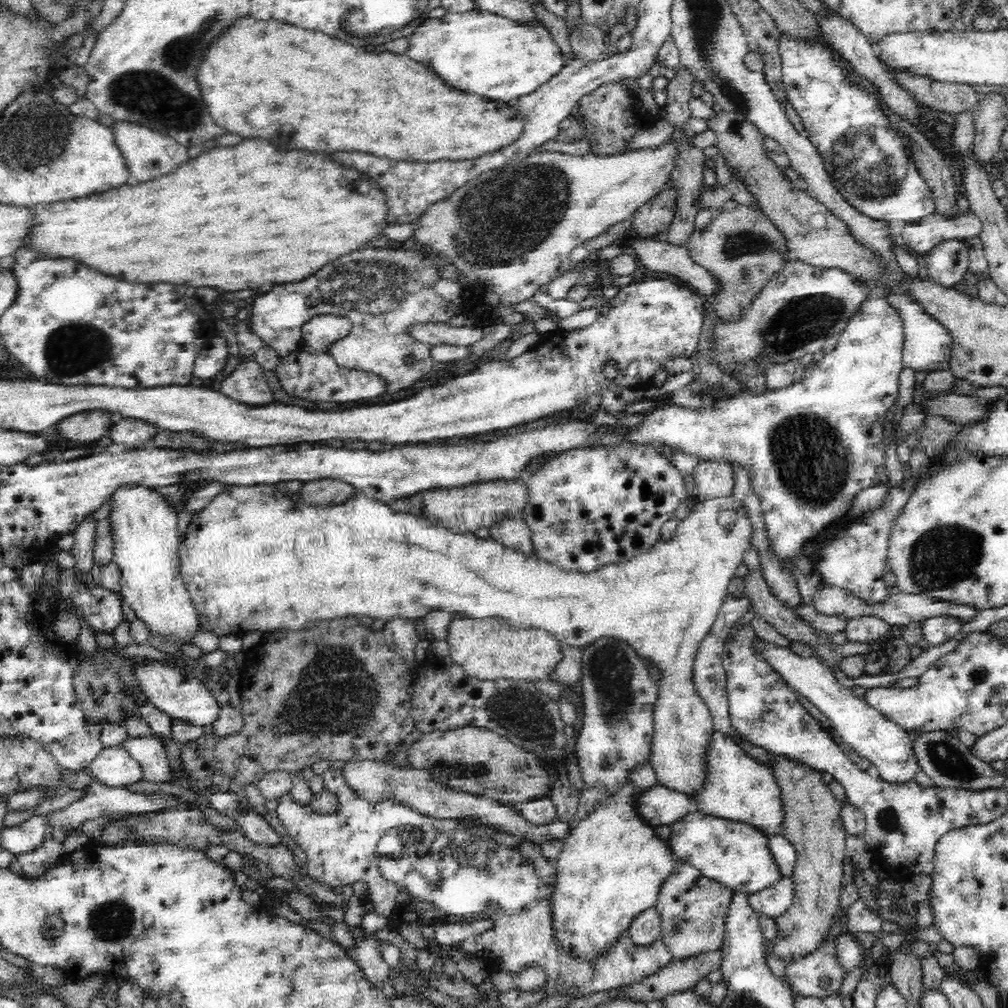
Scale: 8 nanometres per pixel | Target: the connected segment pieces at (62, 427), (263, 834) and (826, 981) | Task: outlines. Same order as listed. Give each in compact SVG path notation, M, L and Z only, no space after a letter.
M103 410L79 412L64 418L55 427L68 440L90 443L100 440L117 418L116 414Z
M248 810L244 811L242 815L237 815L235 820L244 836L255 844L266 845L266 847L284 847L282 838L266 818Z
M830 937L818 950L785 968L786 984L793 995L825 999L837 994L847 972L836 960L836 938Z

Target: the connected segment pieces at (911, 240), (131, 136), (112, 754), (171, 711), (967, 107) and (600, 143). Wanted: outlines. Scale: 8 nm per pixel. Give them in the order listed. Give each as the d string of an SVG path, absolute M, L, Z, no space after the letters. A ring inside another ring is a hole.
M972 210L958 216L946 218L937 212L926 216L918 223L905 223L899 226L901 243L907 250L927 255L934 246L950 239L965 239L979 236L982 230L981 220Z
M114 120L112 132L127 164L130 173L128 182L132 185L164 176L182 166L189 159L187 147L182 146L171 136L166 136L141 124Z
M121 746L104 747L86 772L111 788L123 788L143 780L140 763Z
M144 660L136 664L136 680L148 697L149 703L158 710L171 716L190 723L192 726L208 726L218 720L221 706L218 705L212 692L196 677L190 678L186 670L176 664L151 662Z
M898 72L893 79L922 106L952 115L973 112L982 98L982 94L974 91L973 85L935 82L927 76L911 76L903 72Z
M608 81L582 96L578 103L579 114L585 124L585 137L591 142L592 153L614 155L628 151L626 143L635 134L650 128L658 118L644 108L638 94L628 90L619 81Z

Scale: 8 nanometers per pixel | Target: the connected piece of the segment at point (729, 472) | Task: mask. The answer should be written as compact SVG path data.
M700 459L694 468L693 480L699 497L729 498L734 490L734 469L731 463Z

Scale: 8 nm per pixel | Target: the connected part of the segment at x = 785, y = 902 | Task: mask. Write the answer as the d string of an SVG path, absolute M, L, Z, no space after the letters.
M782 877L760 892L748 895L750 906L760 915L774 920L785 914L793 903L794 881L791 877Z

